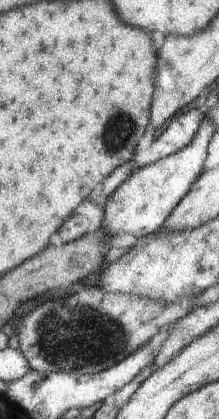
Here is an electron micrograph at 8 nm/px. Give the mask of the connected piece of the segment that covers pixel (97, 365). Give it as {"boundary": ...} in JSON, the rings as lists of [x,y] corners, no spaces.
{"boundary":[[[85,287],[75,294],[46,300],[28,312],[17,326],[19,349],[36,372],[93,375],[128,358],[166,324],[186,316],[196,308],[196,298],[161,301]]]}

